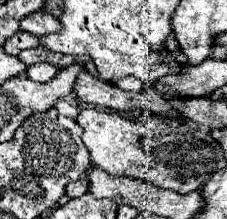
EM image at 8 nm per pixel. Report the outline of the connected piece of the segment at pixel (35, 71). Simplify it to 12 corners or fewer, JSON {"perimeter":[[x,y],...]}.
{"perimeter":[[47,62],[27,68],[31,80],[45,82],[57,74],[57,68]]}

